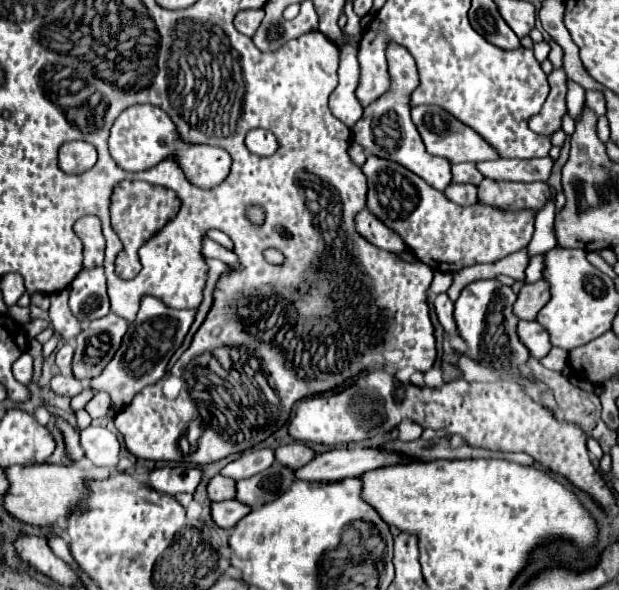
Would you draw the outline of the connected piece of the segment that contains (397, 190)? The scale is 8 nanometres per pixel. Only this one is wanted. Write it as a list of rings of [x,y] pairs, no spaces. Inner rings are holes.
[[[373,155],[367,157],[363,171],[369,183],[367,209],[395,229],[415,257],[433,271],[455,273],[469,265],[499,261],[509,253],[517,253],[517,249],[525,249],[533,237],[537,215],[533,209],[519,209],[513,213],[481,203],[465,207],[453,205],[453,201],[447,201],[441,191],[427,185],[413,171]]]

